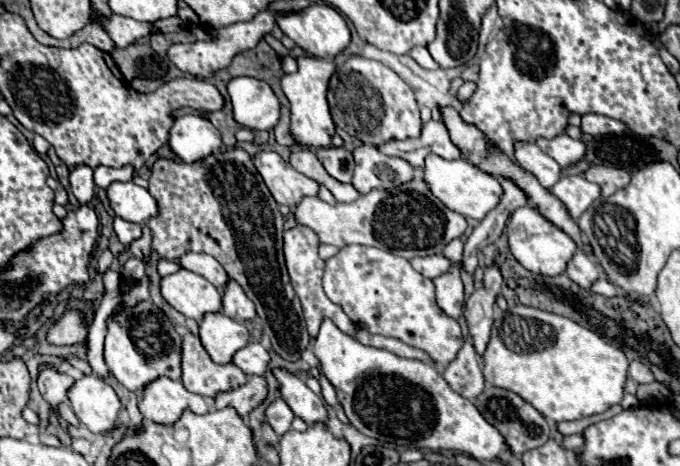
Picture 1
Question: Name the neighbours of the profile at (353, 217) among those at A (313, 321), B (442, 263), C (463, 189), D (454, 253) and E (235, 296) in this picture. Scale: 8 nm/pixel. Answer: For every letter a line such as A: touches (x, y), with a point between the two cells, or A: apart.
A: touches (312, 229)
B: touches (426, 255)
C: touches (439, 198)
D: touches (449, 242)
E: apart

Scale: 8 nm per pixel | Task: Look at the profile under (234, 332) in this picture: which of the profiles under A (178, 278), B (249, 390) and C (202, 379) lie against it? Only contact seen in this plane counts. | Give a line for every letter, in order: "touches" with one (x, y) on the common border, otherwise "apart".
A: touches (207, 313)
B: apart
C: touches (209, 354)

